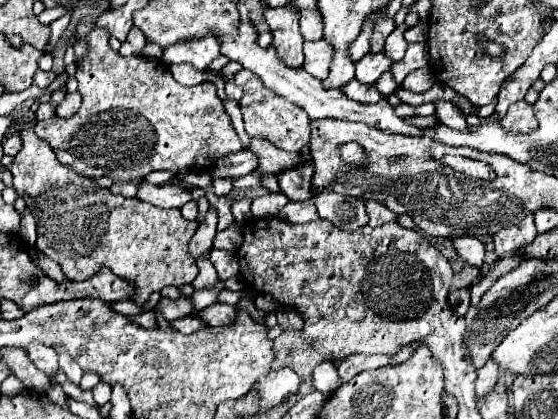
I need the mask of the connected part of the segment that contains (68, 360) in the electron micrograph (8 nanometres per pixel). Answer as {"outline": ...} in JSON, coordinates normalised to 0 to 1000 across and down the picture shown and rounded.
{"outline":[[[97,828],[100,842],[104,842],[104,866],[108,866],[108,881],[118,890],[118,900],[133,914],[143,914],[143,900],[147,900],[147,881],[143,871],[133,862],[133,852],[115,833],[115,828]]]}

